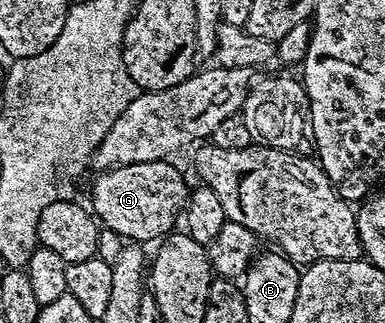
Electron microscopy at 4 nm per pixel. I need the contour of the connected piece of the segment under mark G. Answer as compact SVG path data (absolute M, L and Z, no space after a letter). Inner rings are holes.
M160 159L103 170L90 191L89 203L99 224L107 231L115 231L123 240L138 245L146 245L149 239L158 241L171 234L188 198L188 186L171 163Z

